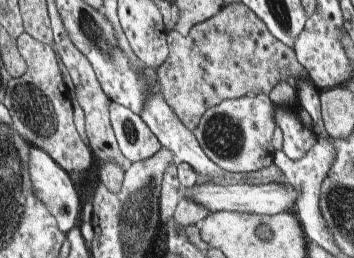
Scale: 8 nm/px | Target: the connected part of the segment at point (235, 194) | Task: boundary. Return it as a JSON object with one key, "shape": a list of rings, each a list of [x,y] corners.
{"shape":[[[215,182],[205,185],[184,188],[184,198],[197,201],[211,210],[211,213],[218,211],[240,211],[241,213],[254,213],[259,215],[277,215],[281,212],[288,212],[295,208],[298,193],[291,184],[266,183],[263,185],[251,185],[250,183],[237,183],[219,185]]]}

